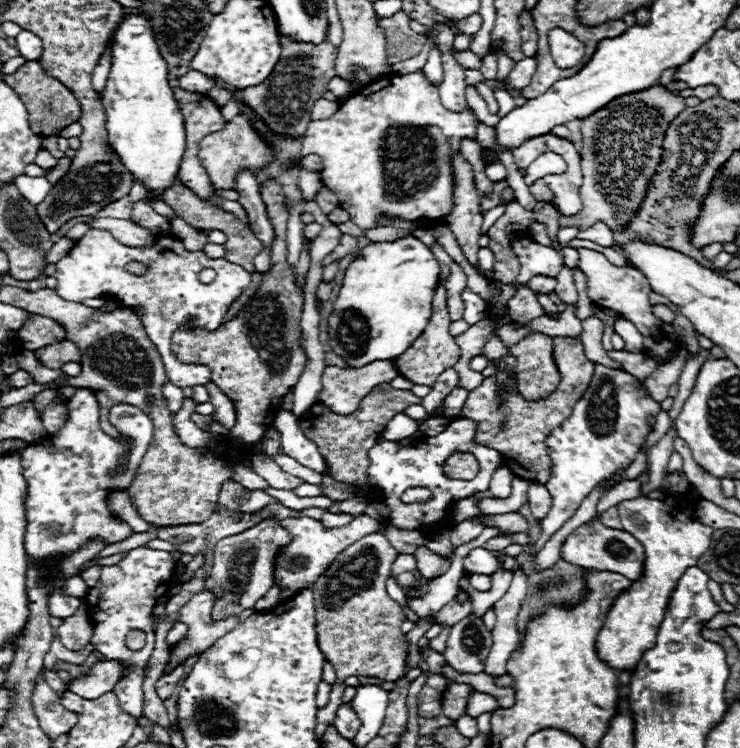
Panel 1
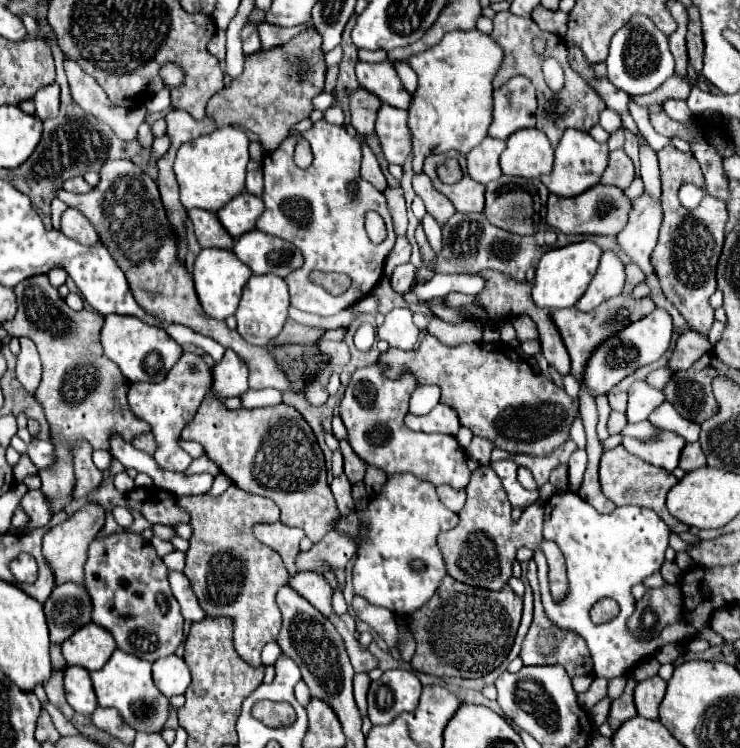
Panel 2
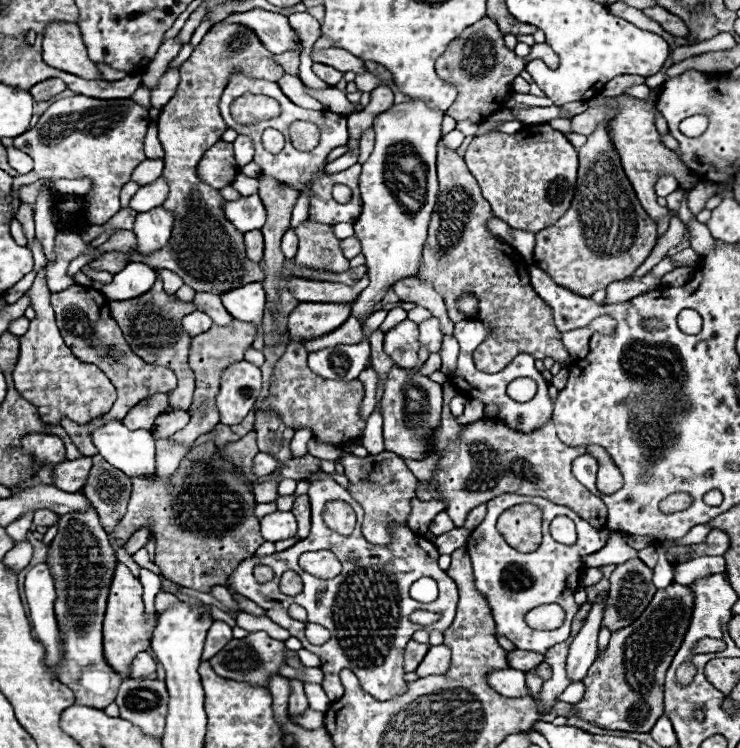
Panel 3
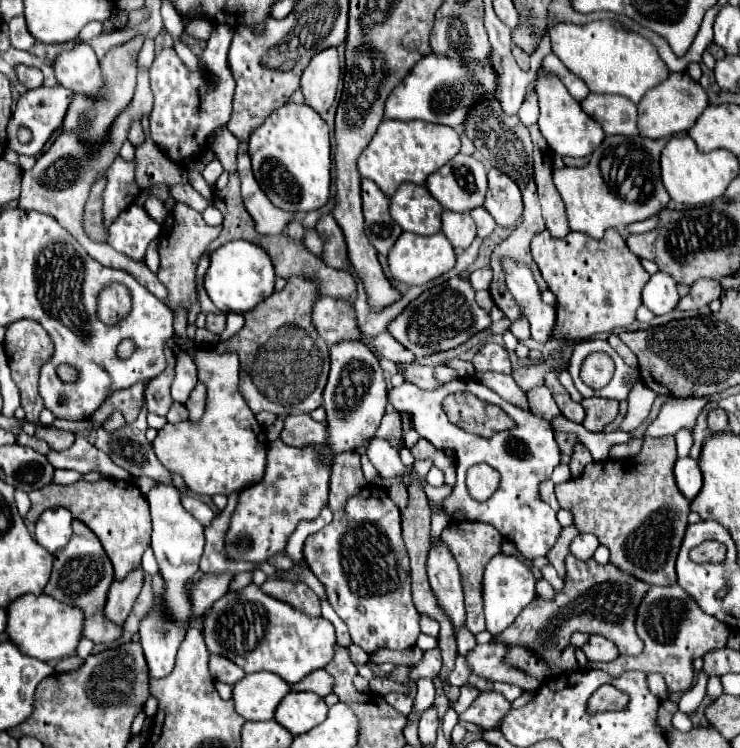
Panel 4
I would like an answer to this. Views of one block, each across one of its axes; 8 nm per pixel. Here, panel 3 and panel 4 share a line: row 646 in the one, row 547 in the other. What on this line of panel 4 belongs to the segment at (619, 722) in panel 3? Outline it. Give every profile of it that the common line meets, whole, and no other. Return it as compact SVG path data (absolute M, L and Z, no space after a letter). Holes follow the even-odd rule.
M662 436L662 438L644 438L640 454L632 458L622 460L602 460L602 462L590 462L584 468L584 474L578 478L570 478L556 486L556 498L558 504L564 510L572 512L574 526L580 532L592 532L600 544L604 544L610 550L610 562L618 566L622 572L638 576L642 582L668 586L676 582L676 570L674 562L684 538L684 530L688 526L686 516L690 512L690 502L680 494L676 482L674 482L674 468L676 462L676 442L674 436Z

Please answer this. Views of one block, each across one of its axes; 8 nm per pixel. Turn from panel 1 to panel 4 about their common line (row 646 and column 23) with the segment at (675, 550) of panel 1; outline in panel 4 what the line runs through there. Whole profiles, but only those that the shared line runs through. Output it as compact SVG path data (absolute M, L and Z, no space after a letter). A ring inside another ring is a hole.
M26 594L8 606L6 632L10 640L14 640L14 644L18 644L24 654L34 656L44 662L72 656L82 638L82 626L84 626L84 614L80 608L58 602L56 598L48 594L40 594L40 596Z

